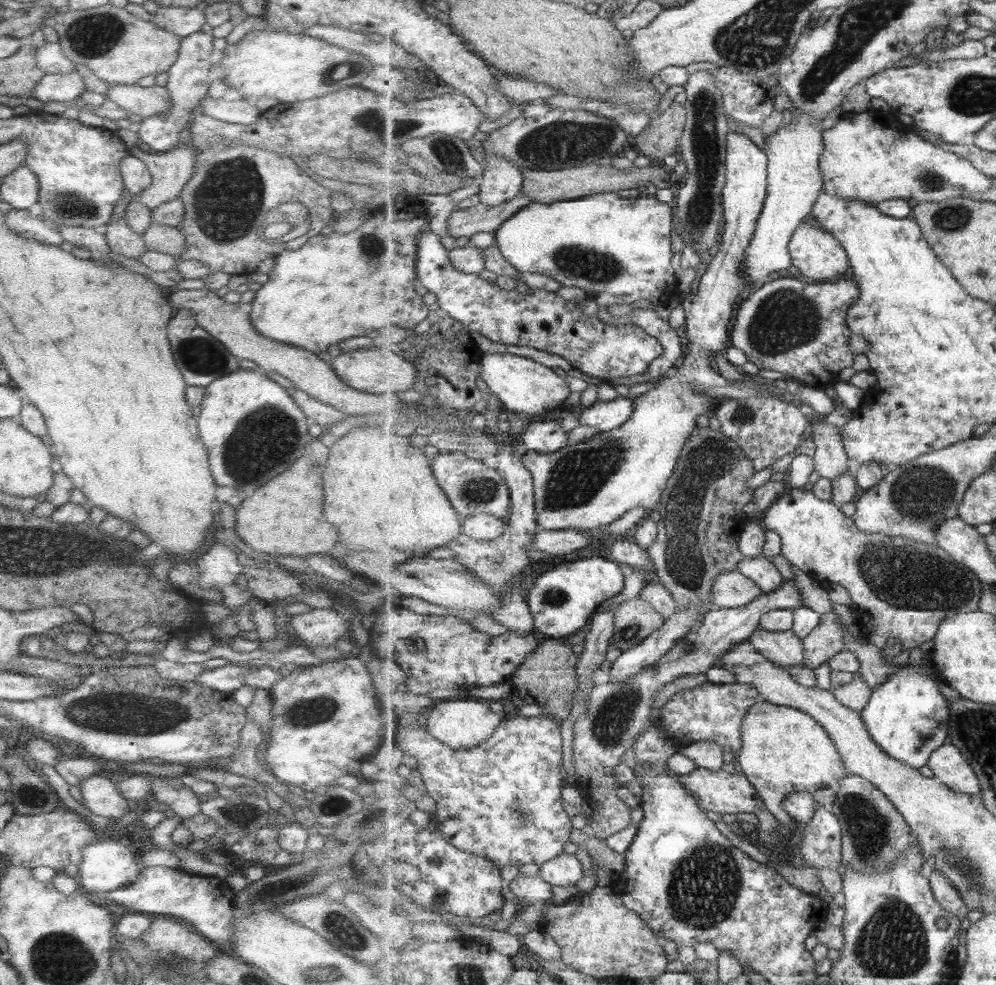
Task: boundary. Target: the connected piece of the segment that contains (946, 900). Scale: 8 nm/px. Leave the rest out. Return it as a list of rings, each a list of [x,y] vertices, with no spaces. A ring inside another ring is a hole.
[[[933,870],[929,876],[936,901],[949,912],[956,914],[960,920],[965,920],[970,908],[963,900],[961,893],[954,887],[948,876],[938,870]]]

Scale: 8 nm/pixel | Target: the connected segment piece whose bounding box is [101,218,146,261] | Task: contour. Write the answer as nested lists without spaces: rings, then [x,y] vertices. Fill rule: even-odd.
[[[123,218],[106,223],[101,229],[108,249],[119,256],[137,261],[137,257],[146,250],[143,239],[129,230]]]

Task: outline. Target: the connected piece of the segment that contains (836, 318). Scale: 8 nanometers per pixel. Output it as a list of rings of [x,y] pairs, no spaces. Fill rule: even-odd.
[[[845,277],[835,281],[808,281],[802,278],[779,278],[756,288],[738,307],[734,319],[732,346],[742,350],[760,370],[775,370],[786,374],[784,386],[808,384],[815,387],[835,386],[843,368],[855,364],[856,354],[851,348],[852,329],[848,325],[849,309],[860,299],[860,285]]]

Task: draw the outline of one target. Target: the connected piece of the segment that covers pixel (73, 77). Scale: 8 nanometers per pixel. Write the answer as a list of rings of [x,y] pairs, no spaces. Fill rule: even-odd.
[[[77,71],[67,74],[45,73],[34,84],[30,97],[39,102],[64,102],[69,105],[83,92],[83,86]]]

